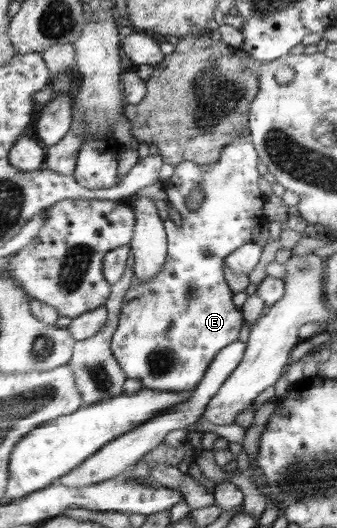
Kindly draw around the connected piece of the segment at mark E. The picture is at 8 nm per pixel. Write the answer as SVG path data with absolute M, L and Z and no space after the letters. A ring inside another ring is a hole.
M230 143L226 148L222 150L222 154L219 156L219 162L202 168L202 165L196 165L191 161L184 161L175 166L175 172L173 176L164 181L165 192L167 193L167 202L179 211L182 219L182 225L176 226L173 220L168 219L165 222L167 231L167 262L160 270L160 274L156 275L156 278L152 278L149 283L137 283L131 285L128 294L124 296L124 302L122 302L122 310L120 311L119 322L114 331L111 339L111 350L114 357L118 360L119 365L122 367L122 371L126 373L127 379L134 379L138 383L142 383L144 388L158 390L158 391L171 391L174 393L180 392L192 392L193 389L200 384L203 380L210 362L218 355L218 352L224 347L238 341L240 337L240 329L244 325L244 319L242 319L242 311L232 303L232 293L230 289L226 287L226 275L224 275L224 259L231 256L238 249L243 248L245 244L251 243L252 229L256 227L256 223L260 221L262 217L262 205L264 205L264 199L262 199L262 193L258 189L258 155L252 143ZM198 188L204 192L204 201L200 204L198 209L191 209L187 205L187 199L189 195Z

